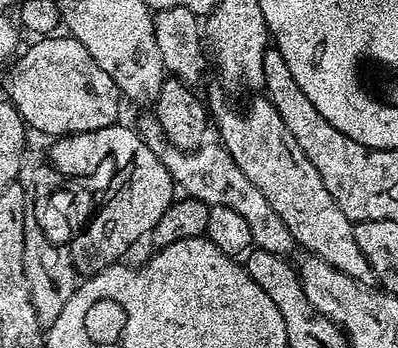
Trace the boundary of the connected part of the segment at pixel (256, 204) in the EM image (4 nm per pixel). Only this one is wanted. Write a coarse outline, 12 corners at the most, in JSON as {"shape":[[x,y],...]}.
{"shape":[[157,118],[144,145],[187,196],[231,207],[257,250],[290,257],[292,233],[225,147],[181,151]]}

